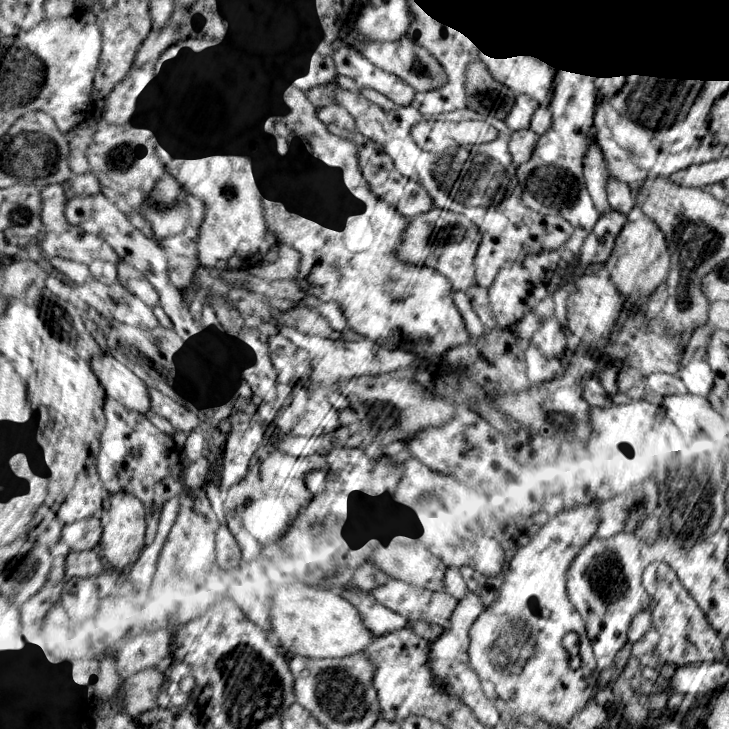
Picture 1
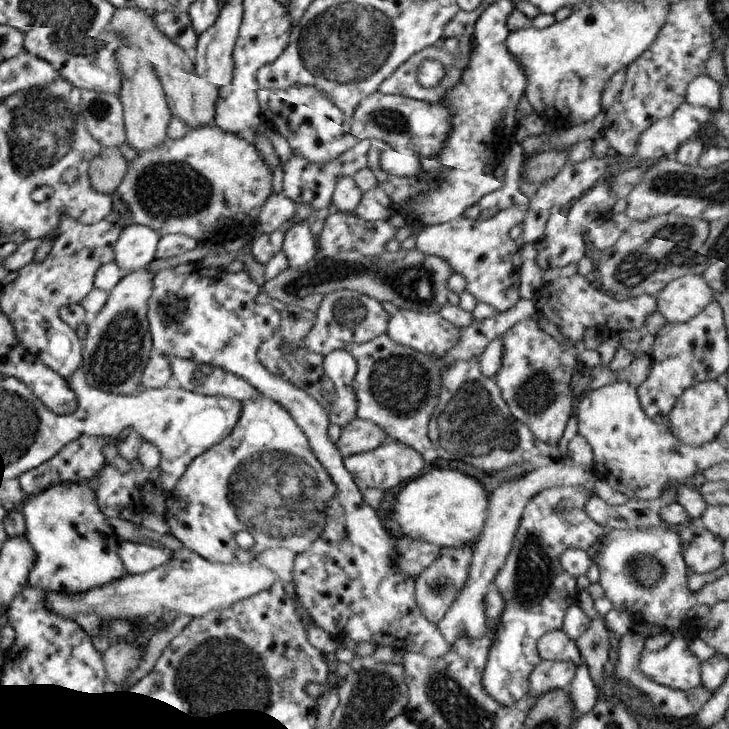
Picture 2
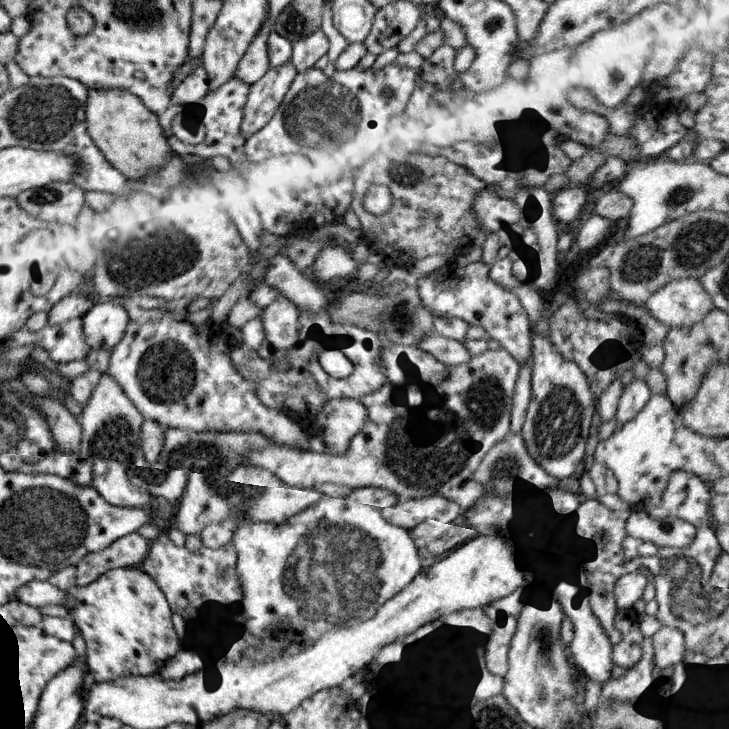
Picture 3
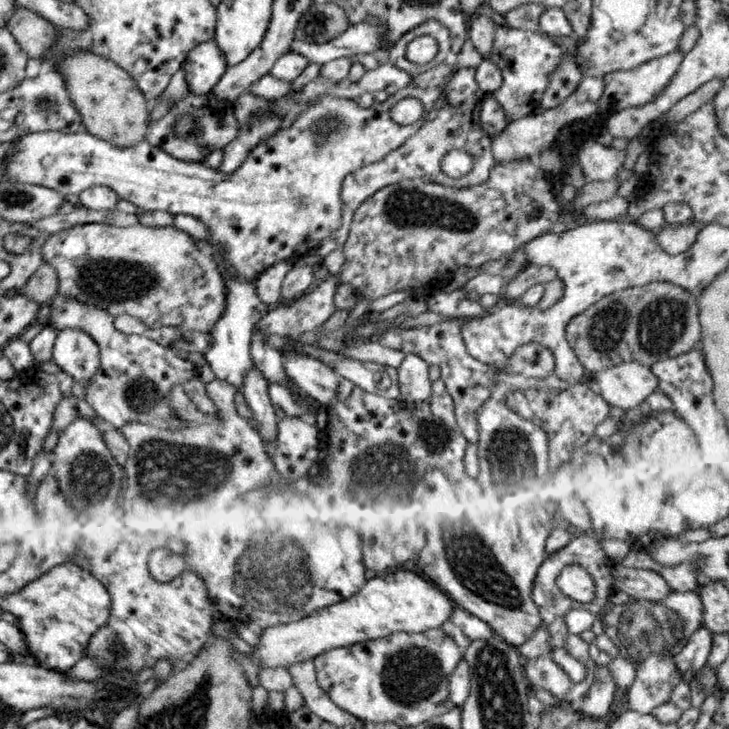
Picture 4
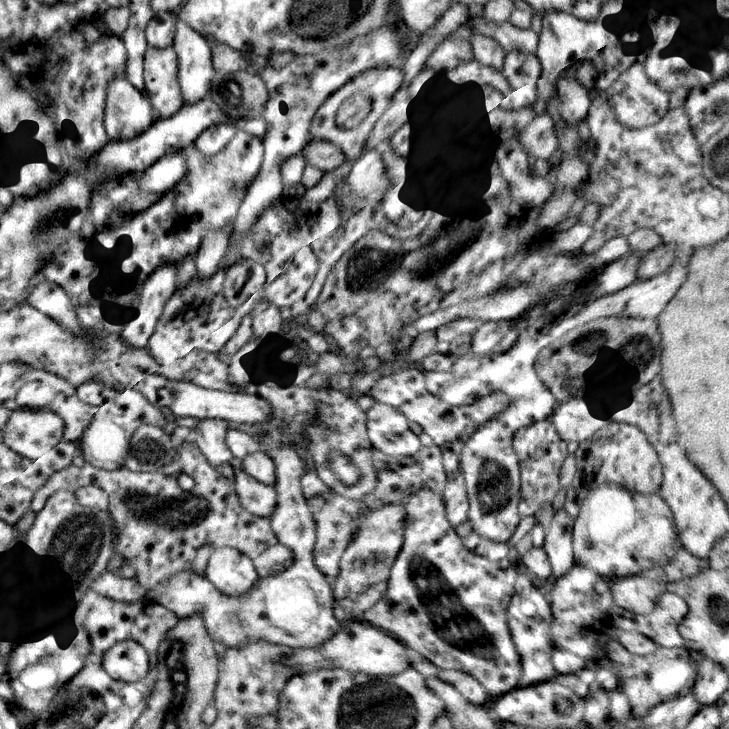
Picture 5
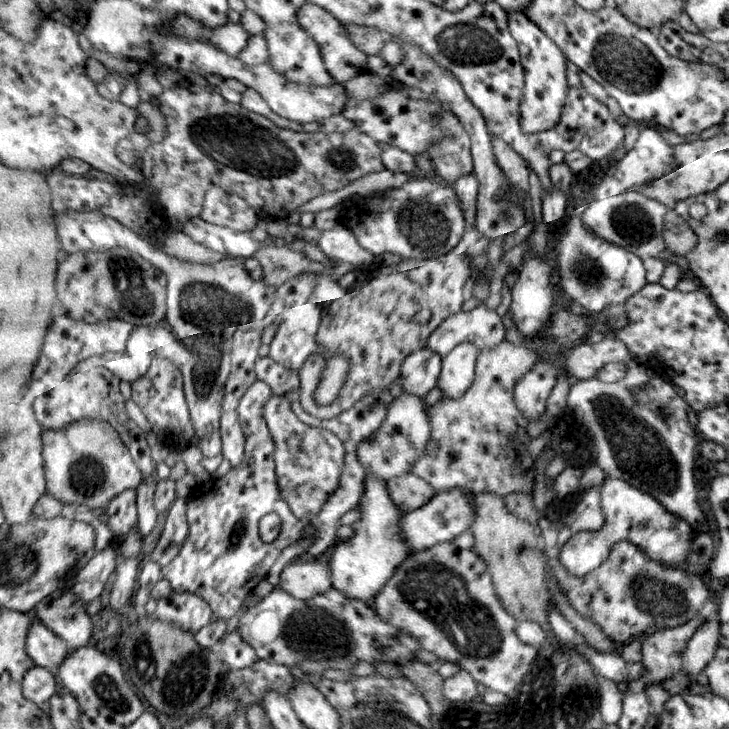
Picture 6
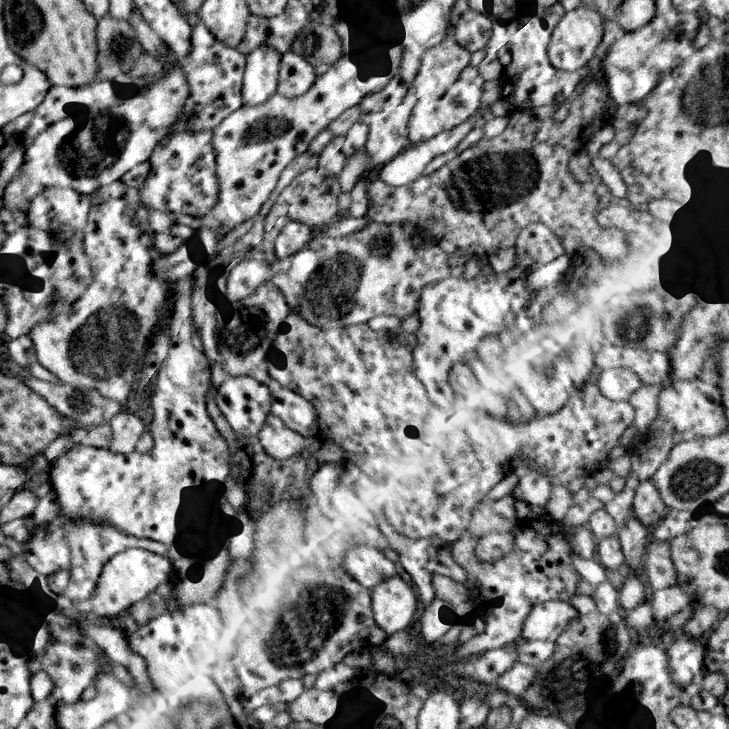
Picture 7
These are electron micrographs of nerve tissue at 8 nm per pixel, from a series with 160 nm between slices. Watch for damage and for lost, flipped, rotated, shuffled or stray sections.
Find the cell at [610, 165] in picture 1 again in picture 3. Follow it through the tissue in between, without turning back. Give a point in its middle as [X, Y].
[142, 12]

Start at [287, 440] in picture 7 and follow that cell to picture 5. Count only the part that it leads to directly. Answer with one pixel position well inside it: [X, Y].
[209, 435]

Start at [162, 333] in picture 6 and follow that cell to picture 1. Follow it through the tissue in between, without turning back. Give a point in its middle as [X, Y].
[118, 381]

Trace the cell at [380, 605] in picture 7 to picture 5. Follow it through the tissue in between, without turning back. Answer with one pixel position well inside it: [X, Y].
[292, 610]

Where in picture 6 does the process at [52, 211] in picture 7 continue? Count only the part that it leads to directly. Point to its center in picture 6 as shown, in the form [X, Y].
[625, 218]

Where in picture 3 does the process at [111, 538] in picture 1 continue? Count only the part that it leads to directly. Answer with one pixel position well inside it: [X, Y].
[720, 407]

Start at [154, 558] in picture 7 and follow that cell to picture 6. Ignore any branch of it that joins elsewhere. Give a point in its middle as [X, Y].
[629, 515]

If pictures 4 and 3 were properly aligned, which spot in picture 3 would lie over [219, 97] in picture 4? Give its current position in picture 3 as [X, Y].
[215, 94]

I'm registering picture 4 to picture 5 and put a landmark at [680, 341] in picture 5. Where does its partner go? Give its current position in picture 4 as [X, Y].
[708, 322]

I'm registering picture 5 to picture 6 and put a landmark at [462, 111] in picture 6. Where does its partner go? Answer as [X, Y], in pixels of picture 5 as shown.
[235, 267]

